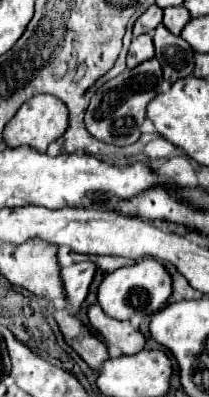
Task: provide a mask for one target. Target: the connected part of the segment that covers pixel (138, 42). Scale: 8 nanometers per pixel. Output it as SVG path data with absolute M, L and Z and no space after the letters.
M149 34L133 38L133 42L129 46L129 54L127 54L127 68L135 68L137 64L141 64L145 60L151 60L153 54L155 54L153 38Z

